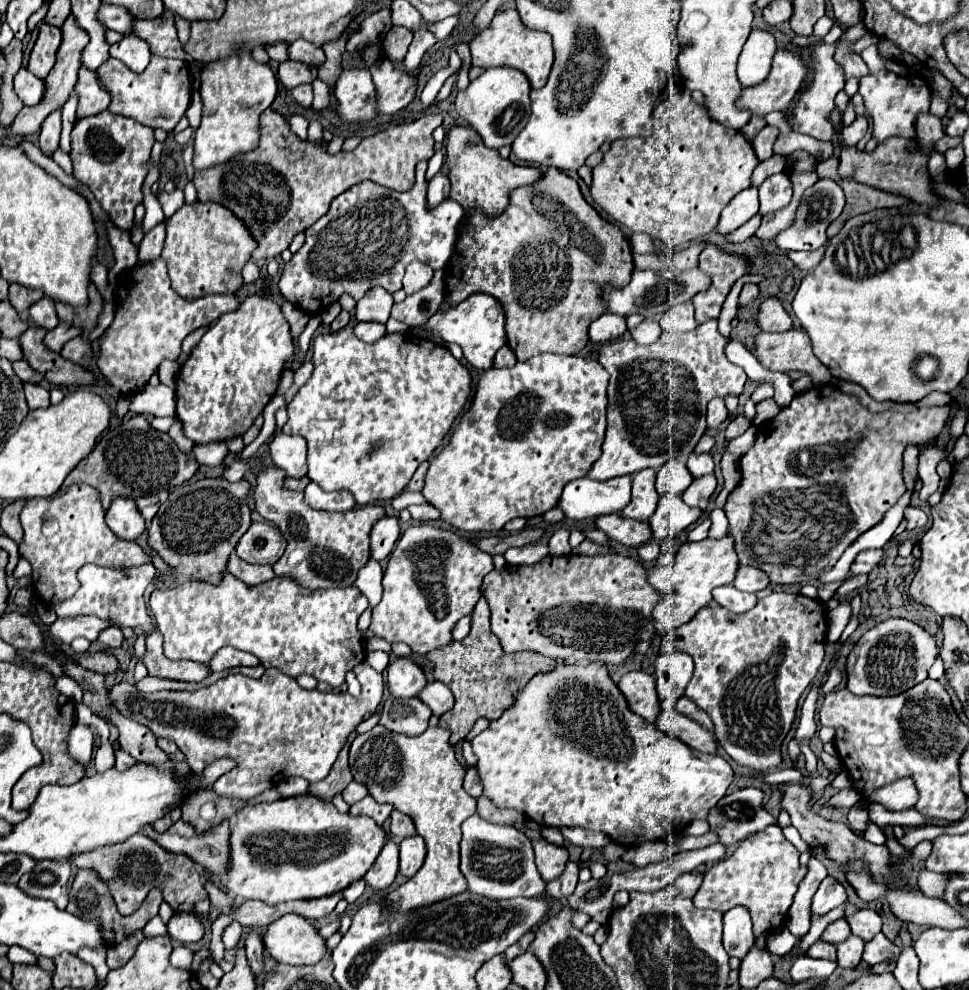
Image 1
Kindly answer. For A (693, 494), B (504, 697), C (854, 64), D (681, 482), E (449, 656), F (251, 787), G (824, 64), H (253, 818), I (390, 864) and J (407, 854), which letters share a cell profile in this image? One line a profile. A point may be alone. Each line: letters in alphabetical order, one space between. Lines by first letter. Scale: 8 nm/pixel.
A
B E
C
D
F
G
H
I
J

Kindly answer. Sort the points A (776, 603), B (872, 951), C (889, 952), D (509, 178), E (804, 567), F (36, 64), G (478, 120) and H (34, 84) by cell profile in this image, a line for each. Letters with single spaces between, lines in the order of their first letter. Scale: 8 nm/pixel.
A
B C
D
E
F
G
H

